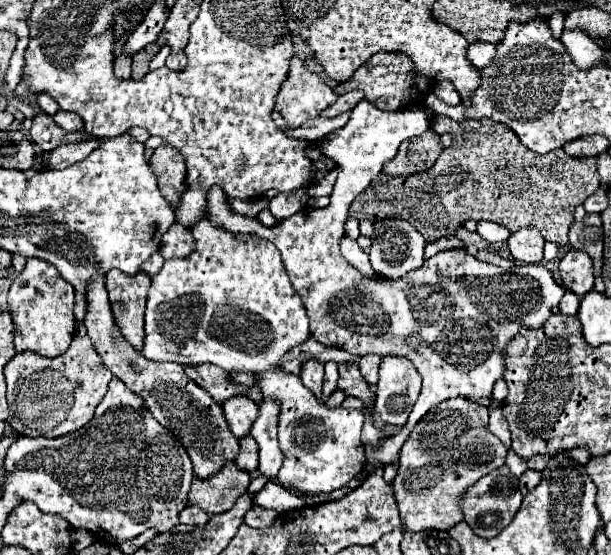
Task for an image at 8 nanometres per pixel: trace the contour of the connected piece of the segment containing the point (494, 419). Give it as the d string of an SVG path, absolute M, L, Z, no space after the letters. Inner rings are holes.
M490 408L490 432L496 434L508 448L510 448L510 430L508 430L508 424L506 424L506 418L498 408Z

